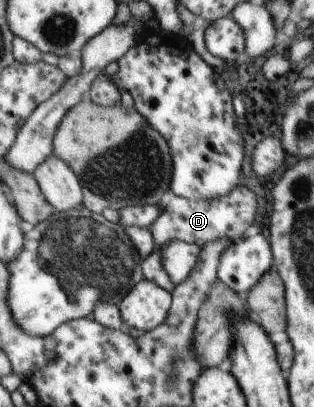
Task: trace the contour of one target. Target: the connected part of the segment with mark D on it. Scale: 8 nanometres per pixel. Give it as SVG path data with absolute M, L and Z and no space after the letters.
M244 181L237 188L229 192L227 196L220 196L211 200L191 200L175 196L172 200L172 205L166 206L164 211L158 216L158 219L150 227L156 247L141 263L143 277L156 282L166 291L172 292L175 288L175 283L170 279L163 263L160 261L164 247L174 240L190 242L201 248L214 240L228 238L235 241L238 238L242 238L252 226L257 205L254 192L244 184Z

